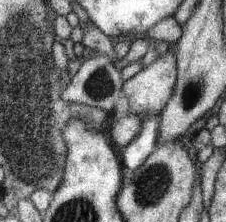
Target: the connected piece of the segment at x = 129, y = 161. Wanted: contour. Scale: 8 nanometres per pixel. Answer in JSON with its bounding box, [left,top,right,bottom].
[121,114,159,177]

